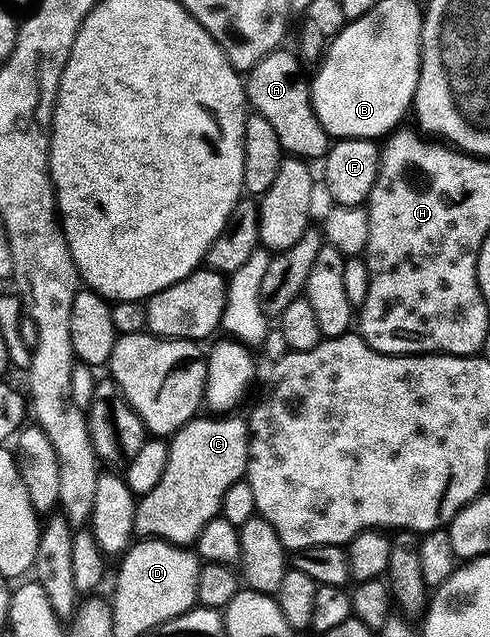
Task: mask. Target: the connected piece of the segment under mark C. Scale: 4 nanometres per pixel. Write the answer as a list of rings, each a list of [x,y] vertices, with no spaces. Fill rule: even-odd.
[[[200,417],[185,425],[176,435],[169,439],[169,466],[165,477],[161,477],[153,493],[138,500],[139,508],[135,518],[135,534],[143,539],[164,539],[175,547],[194,548],[199,542],[201,533],[209,521],[220,518],[223,513],[225,493],[233,485],[244,482],[247,467],[251,464],[251,428],[248,420],[239,417]]]

